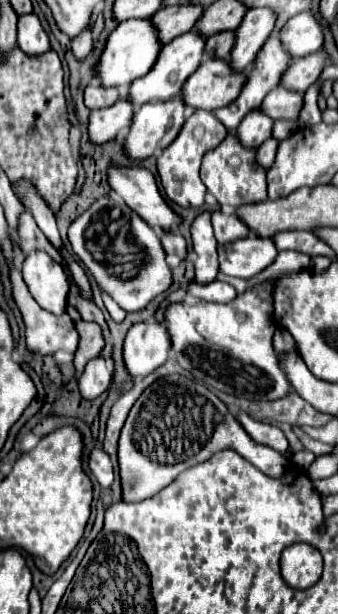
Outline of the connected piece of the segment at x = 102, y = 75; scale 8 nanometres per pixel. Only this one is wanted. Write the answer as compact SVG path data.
M125 20L107 36L105 48L95 66L95 76L99 78L101 86L105 86L105 88L115 86L125 92L125 88L135 78L141 78L151 70L159 50L161 50L161 44L157 40L155 28L149 20Z

